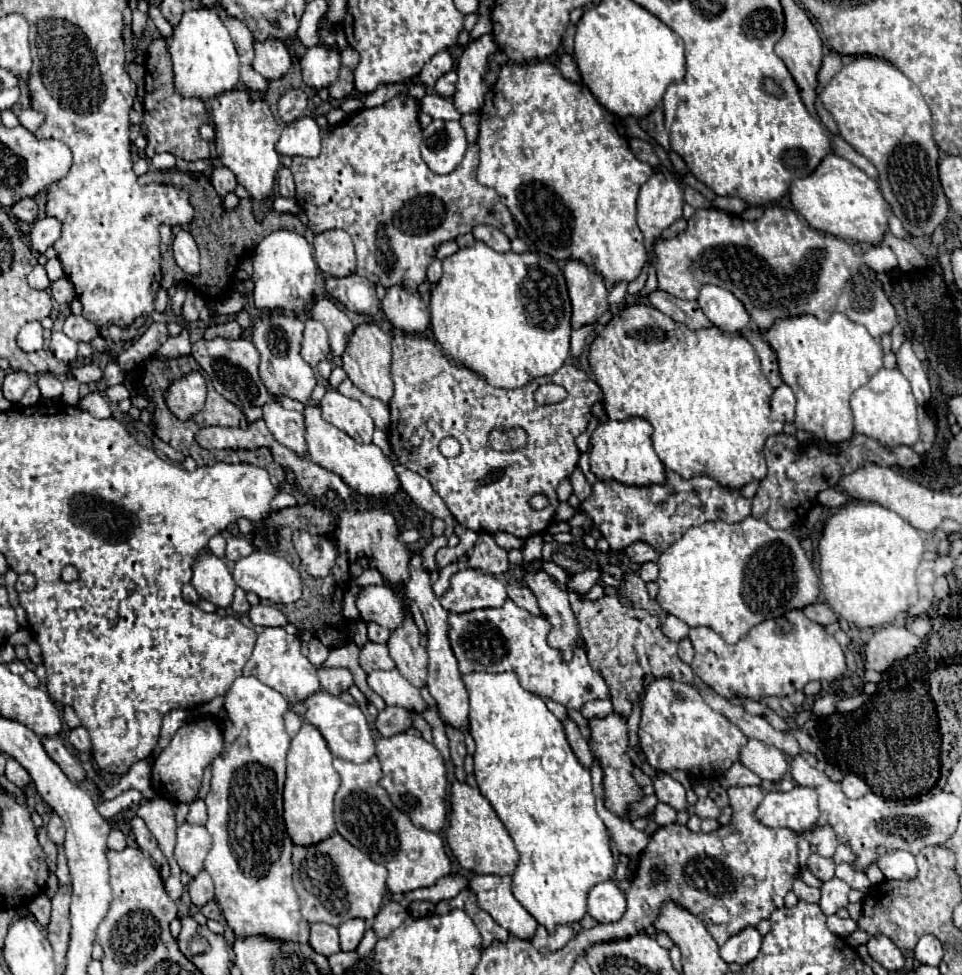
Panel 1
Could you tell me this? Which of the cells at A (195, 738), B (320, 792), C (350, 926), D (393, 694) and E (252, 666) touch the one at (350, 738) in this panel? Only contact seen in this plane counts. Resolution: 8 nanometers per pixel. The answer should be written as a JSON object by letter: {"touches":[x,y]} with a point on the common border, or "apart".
{"A":"apart","B":{"touches":[322,736]},"C":"apart","D":"apart","E":{"touches":[312,694]}}

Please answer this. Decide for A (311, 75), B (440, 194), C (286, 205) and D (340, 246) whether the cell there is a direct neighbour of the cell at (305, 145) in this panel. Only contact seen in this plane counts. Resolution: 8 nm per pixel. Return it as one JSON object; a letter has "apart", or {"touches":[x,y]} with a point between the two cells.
{"A":"apart","B":{"touches":[319,151]},"C":"apart","D":"apart"}

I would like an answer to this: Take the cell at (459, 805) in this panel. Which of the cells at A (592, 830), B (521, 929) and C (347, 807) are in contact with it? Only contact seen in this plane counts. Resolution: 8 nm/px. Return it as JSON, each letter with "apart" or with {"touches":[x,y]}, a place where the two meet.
{"A":{"touches":[504,826]},"B":{"touches":[493,873]},"C":{"touches":[446,847]}}

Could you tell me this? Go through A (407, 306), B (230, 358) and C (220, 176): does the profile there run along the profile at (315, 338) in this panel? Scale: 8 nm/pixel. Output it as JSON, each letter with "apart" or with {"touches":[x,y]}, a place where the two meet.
{"A":"apart","B":"apart","C":"apart"}

